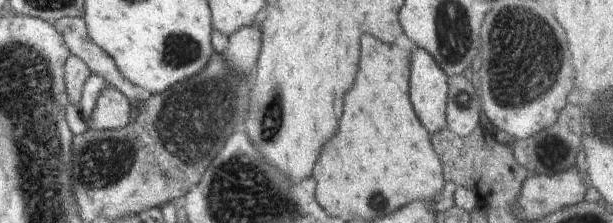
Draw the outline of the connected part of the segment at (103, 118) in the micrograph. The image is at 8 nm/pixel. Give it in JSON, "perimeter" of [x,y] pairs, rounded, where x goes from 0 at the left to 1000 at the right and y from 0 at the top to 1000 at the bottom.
{"perimeter":[[[176,381],[163,417],[157,475],[145,529],[145,574],[197,578],[209,565],[217,534],[220,493],[207,430],[192,399]]]}

